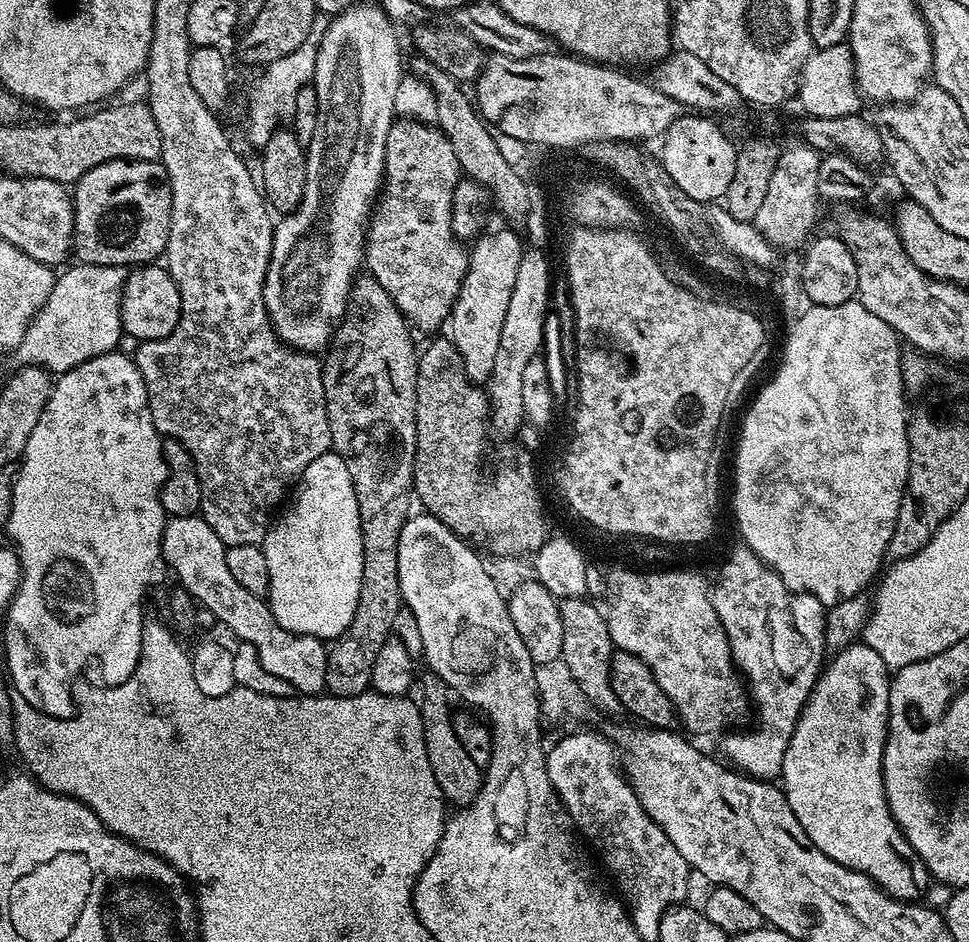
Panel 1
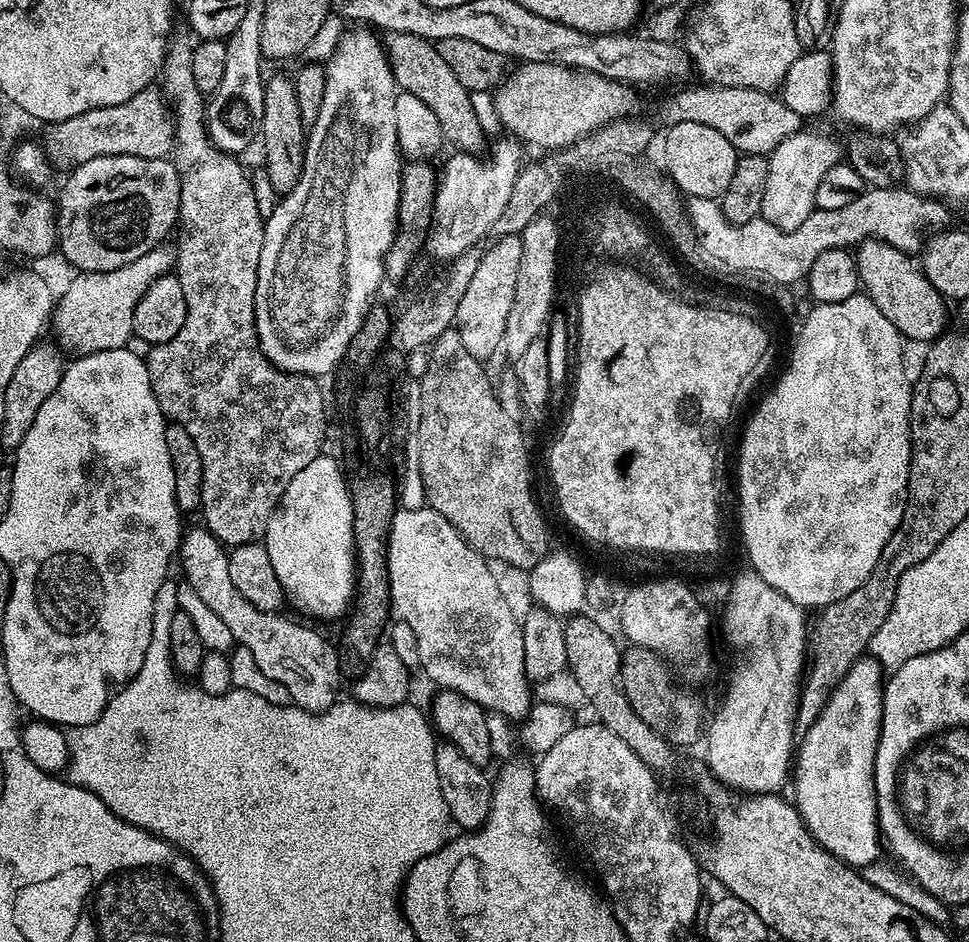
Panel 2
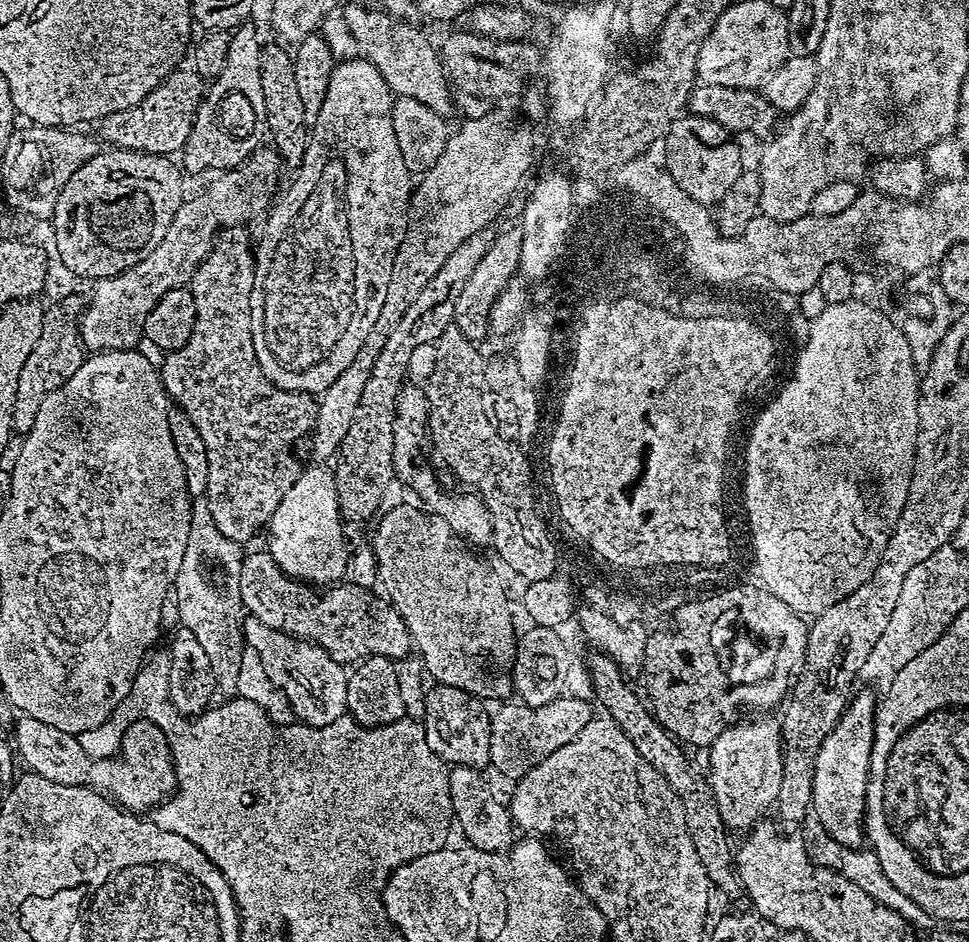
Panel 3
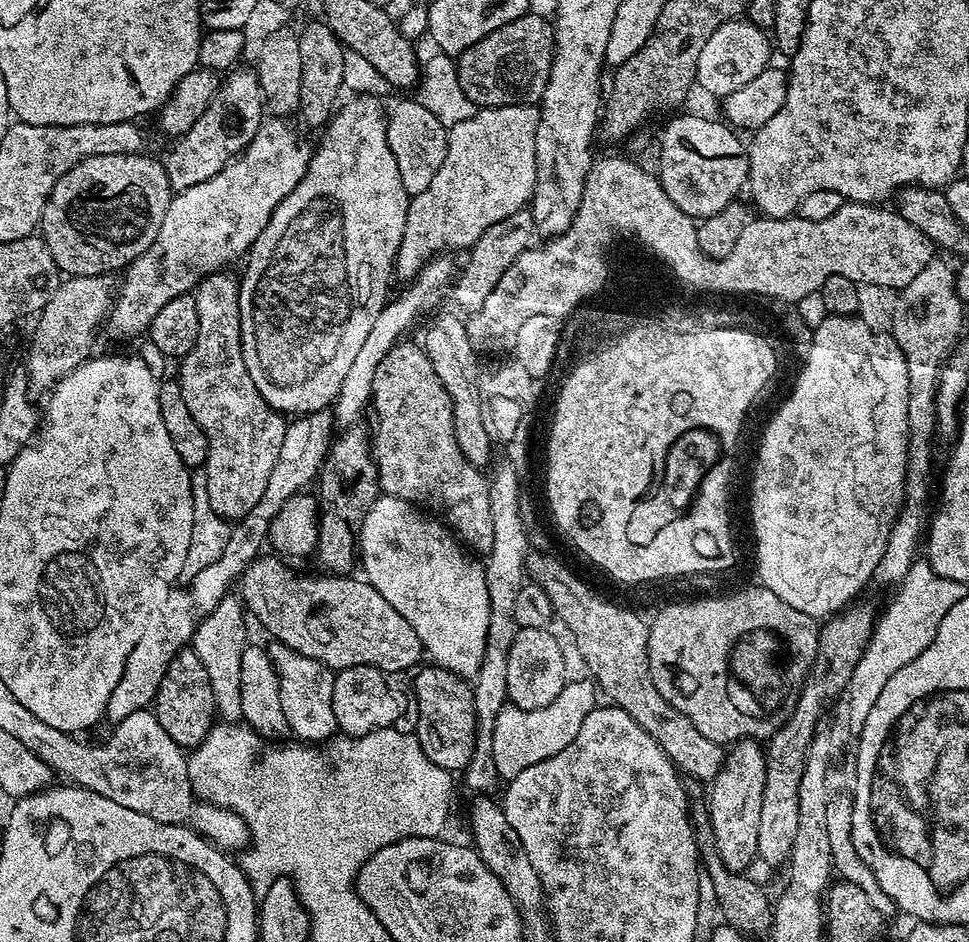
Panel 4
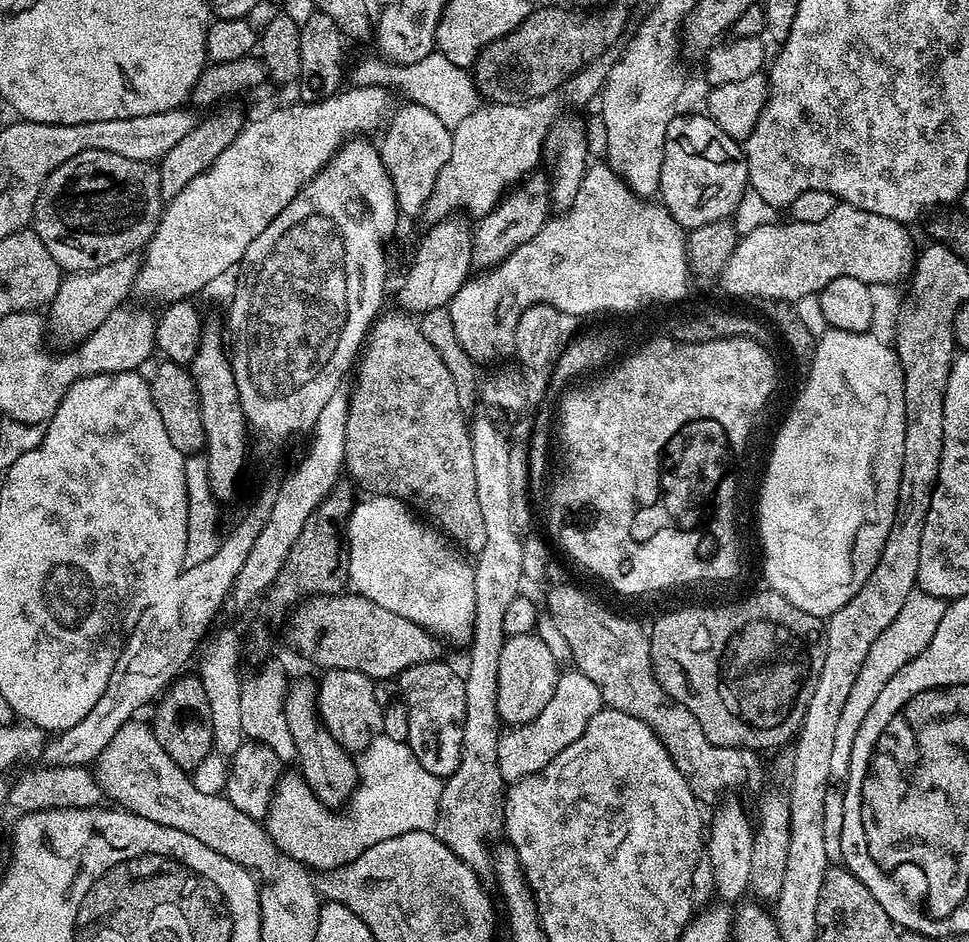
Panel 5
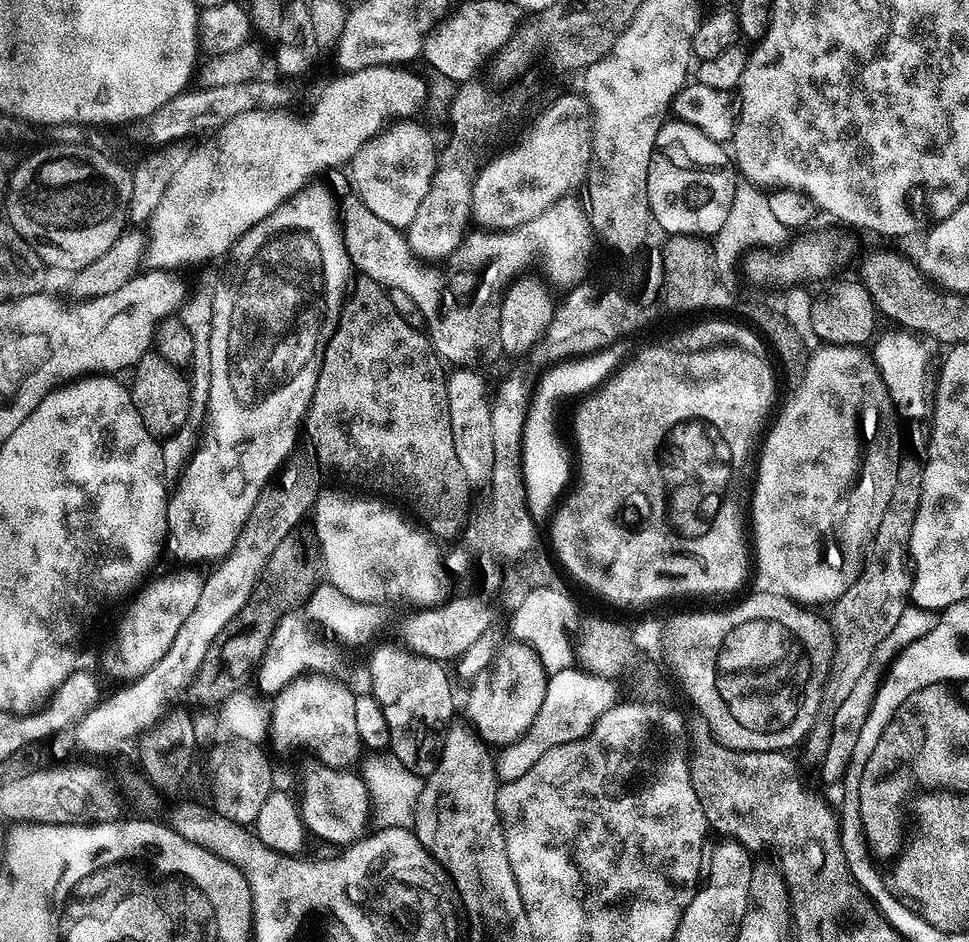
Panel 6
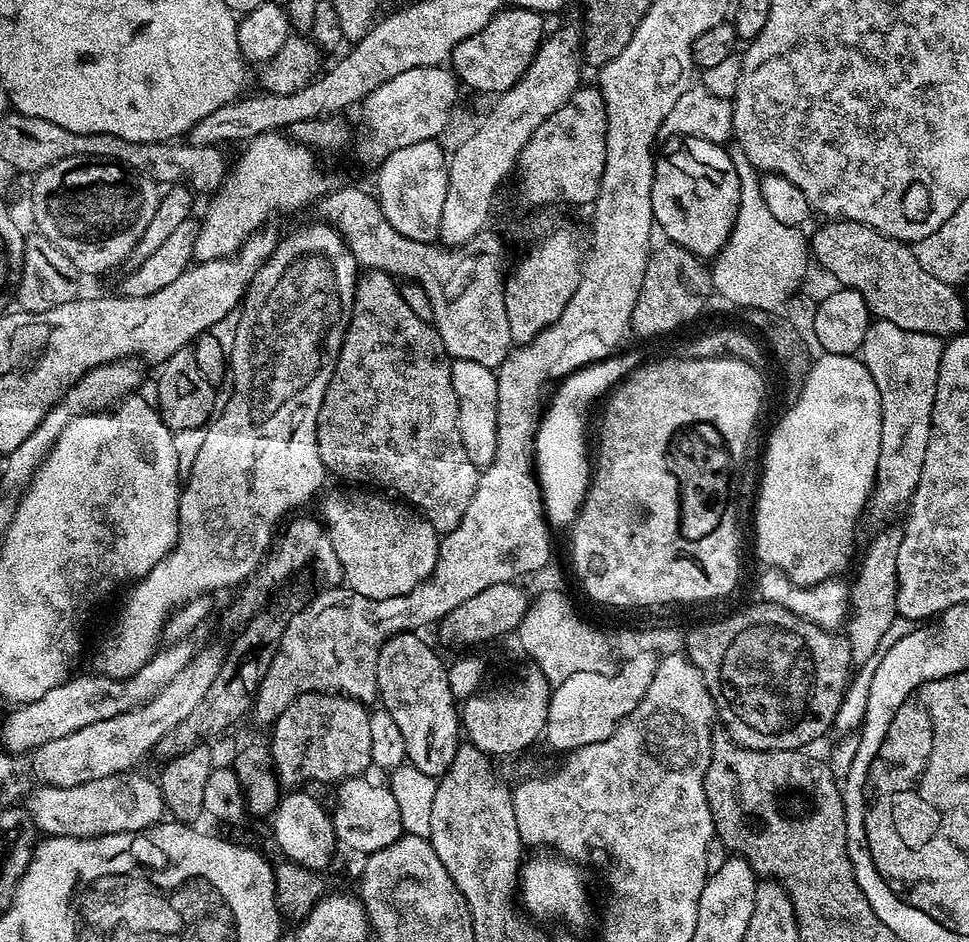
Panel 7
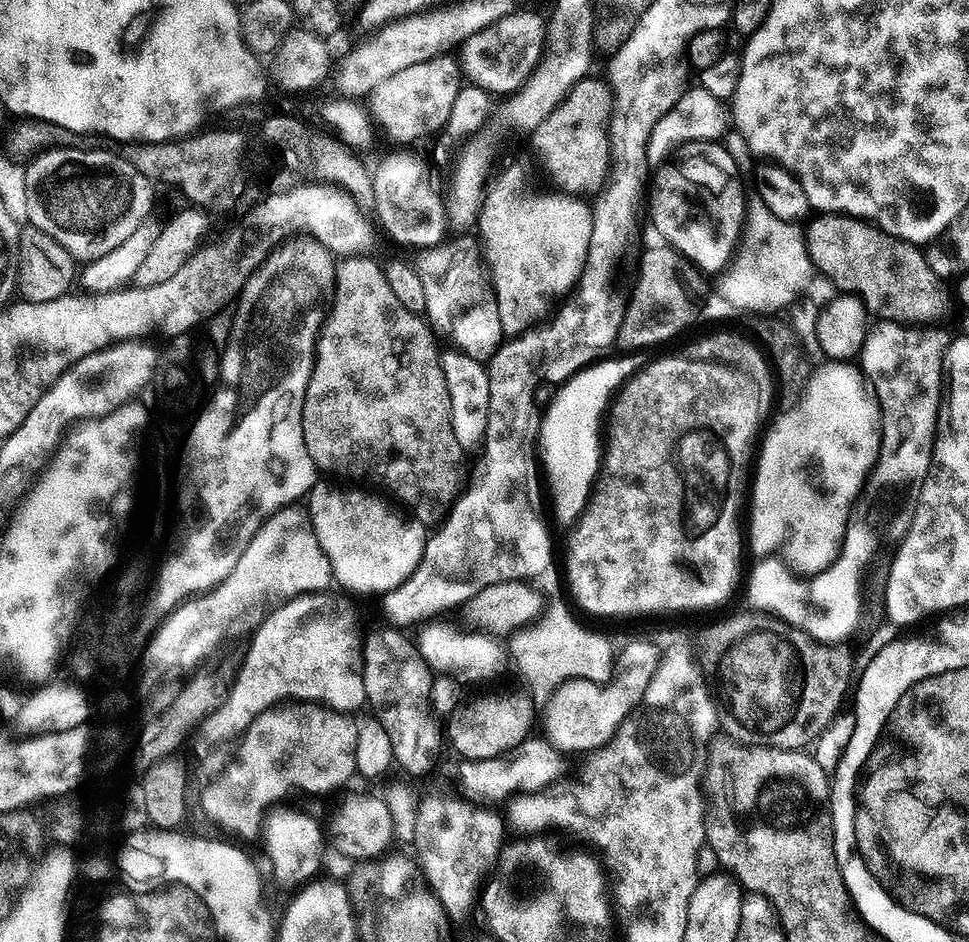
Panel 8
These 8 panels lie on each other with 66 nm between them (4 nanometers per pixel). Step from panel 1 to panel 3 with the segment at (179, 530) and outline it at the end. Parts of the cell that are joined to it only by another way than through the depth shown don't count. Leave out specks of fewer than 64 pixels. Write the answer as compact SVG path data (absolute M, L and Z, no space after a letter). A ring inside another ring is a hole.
M249 616L243 619L241 627L245 645L255 652L267 678L286 694L292 715L299 723L321 728L347 713L348 672L328 651L285 629L266 626Z

